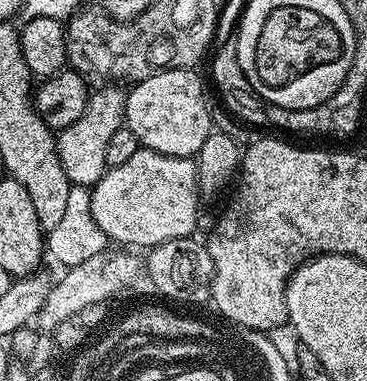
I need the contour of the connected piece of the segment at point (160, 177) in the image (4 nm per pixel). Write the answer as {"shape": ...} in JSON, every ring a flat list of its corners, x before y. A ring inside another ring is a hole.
{"shape":[[140,148,124,164,111,166,102,179,90,190,92,218,111,243,119,242,119,247,143,246,149,248,164,244,164,240,188,238,198,226,197,161,194,158,164,156,155,150]]}

